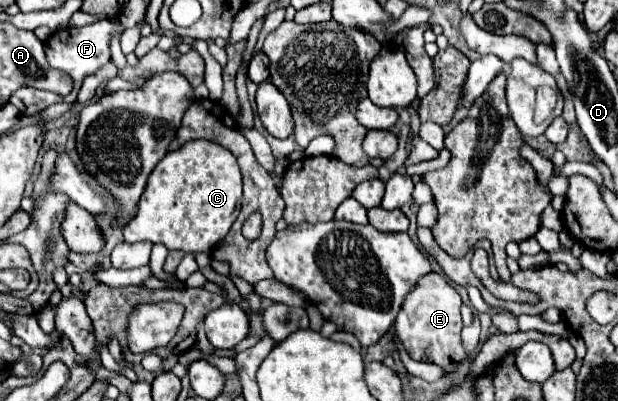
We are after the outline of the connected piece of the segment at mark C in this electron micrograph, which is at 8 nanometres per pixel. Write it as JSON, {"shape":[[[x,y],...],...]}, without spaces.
{"shape":[[[207,139],[189,141],[181,149],[169,151],[157,163],[157,167],[149,175],[147,187],[141,195],[137,215],[135,215],[133,223],[125,225],[123,237],[127,243],[151,241],[151,243],[163,243],[167,249],[177,249],[177,251],[185,251],[185,253],[201,253],[201,251],[207,253],[231,229],[231,225],[237,219],[239,209],[241,209],[241,197],[243,197],[243,181],[241,181],[241,171],[239,171],[237,159],[221,145],[211,143]]]}

